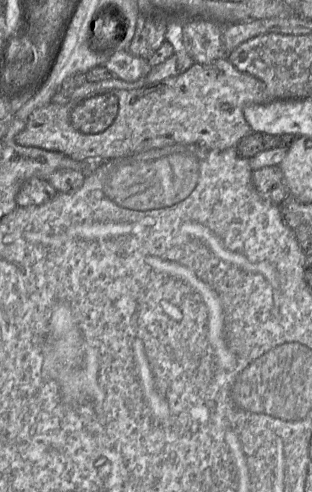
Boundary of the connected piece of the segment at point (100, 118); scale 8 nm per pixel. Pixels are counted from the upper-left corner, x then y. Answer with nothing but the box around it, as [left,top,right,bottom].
[16,57,273,161]

